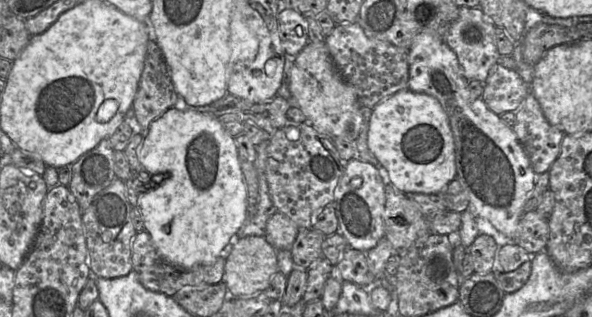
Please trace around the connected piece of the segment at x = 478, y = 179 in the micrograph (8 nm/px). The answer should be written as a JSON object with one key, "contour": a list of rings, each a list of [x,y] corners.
{"contour":[[[422,32],[414,38],[408,51],[408,64],[408,88],[411,91],[435,97],[449,118],[455,143],[456,179],[459,180],[468,195],[470,201],[468,209],[475,216],[490,221],[499,232],[514,240],[518,223],[524,214],[523,208],[527,195],[537,183],[537,174],[534,172],[517,135],[499,115],[487,107],[481,97],[471,99],[468,80],[463,75],[456,53],[435,33]]]}

